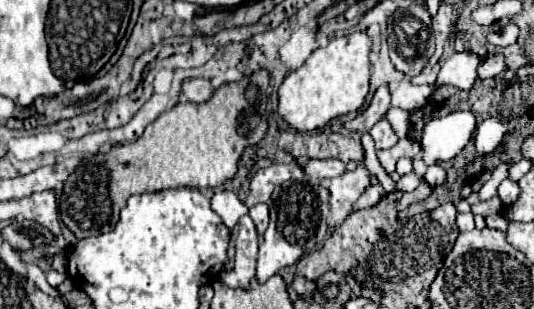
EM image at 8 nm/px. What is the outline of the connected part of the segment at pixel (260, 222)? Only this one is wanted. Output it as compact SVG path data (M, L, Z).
M255 204L255 206L251 206L249 208L249 216L253 218L259 236L263 236L265 228L269 224L269 208L267 208L267 204Z

